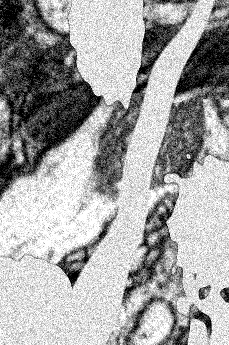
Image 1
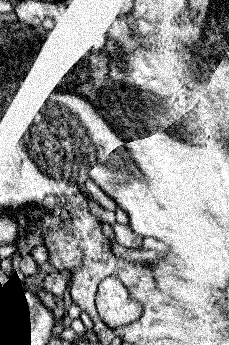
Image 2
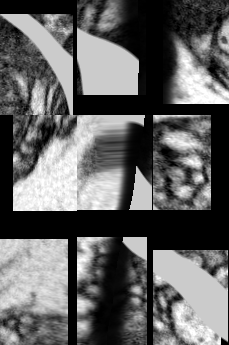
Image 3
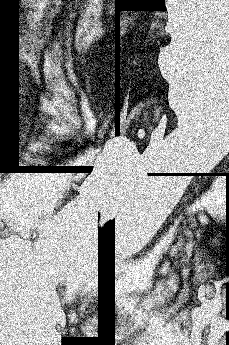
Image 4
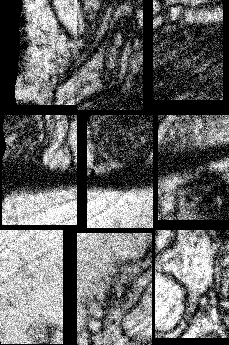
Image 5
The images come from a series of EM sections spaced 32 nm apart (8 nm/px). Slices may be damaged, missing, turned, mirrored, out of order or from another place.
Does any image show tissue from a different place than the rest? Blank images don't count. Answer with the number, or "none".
none

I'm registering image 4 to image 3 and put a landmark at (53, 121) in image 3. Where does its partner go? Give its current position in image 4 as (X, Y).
(82, 137)

